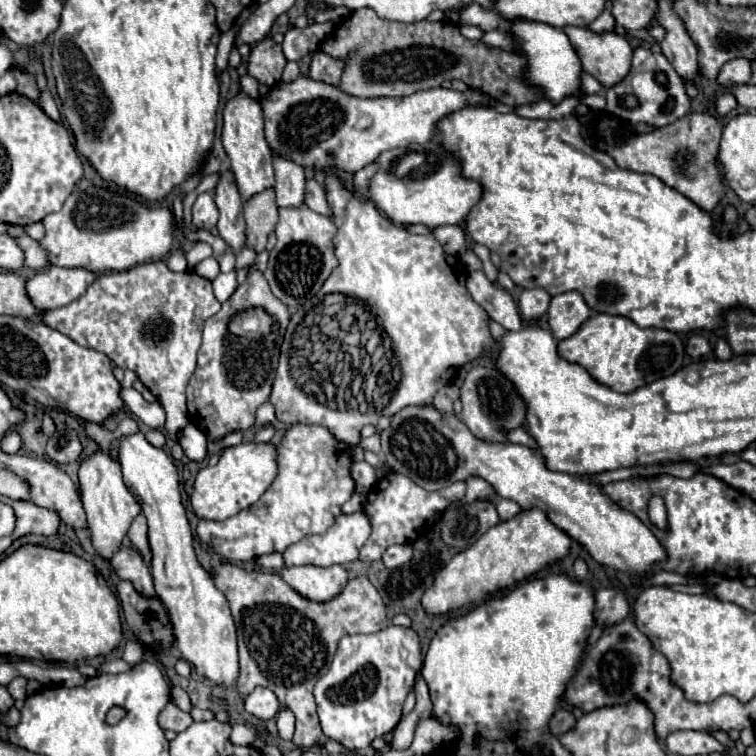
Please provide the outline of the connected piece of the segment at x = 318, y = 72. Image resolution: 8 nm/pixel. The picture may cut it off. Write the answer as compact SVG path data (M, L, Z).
M317 51L311 59L309 77L317 79L317 81L331 83L331 85L337 85L339 77L341 77L341 71L343 71L343 63L339 59L333 59L333 57Z

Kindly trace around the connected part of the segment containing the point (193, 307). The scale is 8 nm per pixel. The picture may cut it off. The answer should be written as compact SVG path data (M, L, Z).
M153 261L153 263L137 265L129 271L99 275L81 297L77 297L75 301L71 301L65 307L47 311L41 321L43 321L43 325L65 333L75 343L105 353L117 367L135 371L137 377L141 379L141 383L163 405L163 409L167 413L165 431L169 433L171 439L175 439L177 433L181 431L181 427L185 427L189 423L185 389L187 389L187 383L189 383L189 379L195 371L195 365L197 365L197 351L201 347L201 331L203 331L205 321L209 317L213 317L219 311L219 307L221 307L221 303L213 297L211 281L207 281L201 275L191 273L191 271L175 273L175 271L167 269L165 261Z

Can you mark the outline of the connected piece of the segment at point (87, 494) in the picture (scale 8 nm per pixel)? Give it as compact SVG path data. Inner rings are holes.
M105 453L91 455L83 461L83 465L79 469L79 483L81 483L81 501L83 501L83 509L87 513L93 547L109 563L111 557L119 551L121 541L127 535L129 525L131 525L133 517L141 511L141 507L135 501L135 497L129 493L129 489L125 487L123 479L121 479L119 463Z

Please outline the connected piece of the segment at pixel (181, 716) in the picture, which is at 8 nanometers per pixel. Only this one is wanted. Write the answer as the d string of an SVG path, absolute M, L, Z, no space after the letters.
M169 701L169 703L165 705L165 709L159 713L159 725L161 725L163 729L171 729L171 731L175 731L175 733L185 731L191 723L193 723L191 715L185 713L185 711L181 711L181 709L179 709L177 705L173 705L171 701Z

